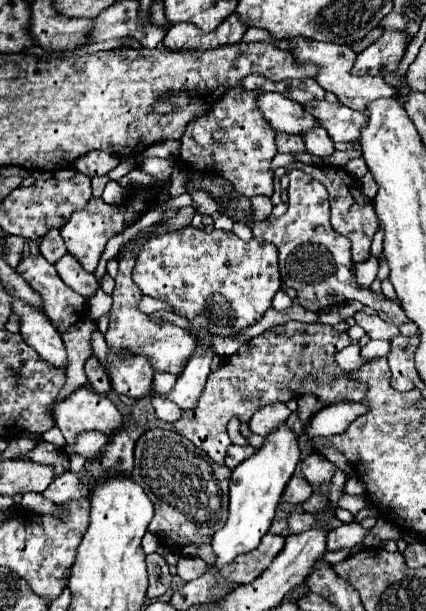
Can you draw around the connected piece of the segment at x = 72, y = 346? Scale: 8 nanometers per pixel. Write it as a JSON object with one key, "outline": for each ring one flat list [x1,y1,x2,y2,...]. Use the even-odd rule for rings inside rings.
{"outline":[[87,318,85,322,79,322,77,326,71,326,63,334,63,342,65,342,67,354,69,354,69,366,67,366,69,382,61,390,61,394,57,396,57,402,61,398,65,398,65,394,71,394,73,390,77,390,81,384,87,382,85,372,83,372,83,364,91,356,91,330,93,328,95,328,95,322,91,318]]}

